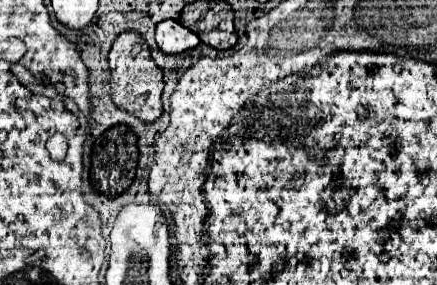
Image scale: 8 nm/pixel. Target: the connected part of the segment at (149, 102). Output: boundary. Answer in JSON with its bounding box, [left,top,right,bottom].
[108,33,164,123]

